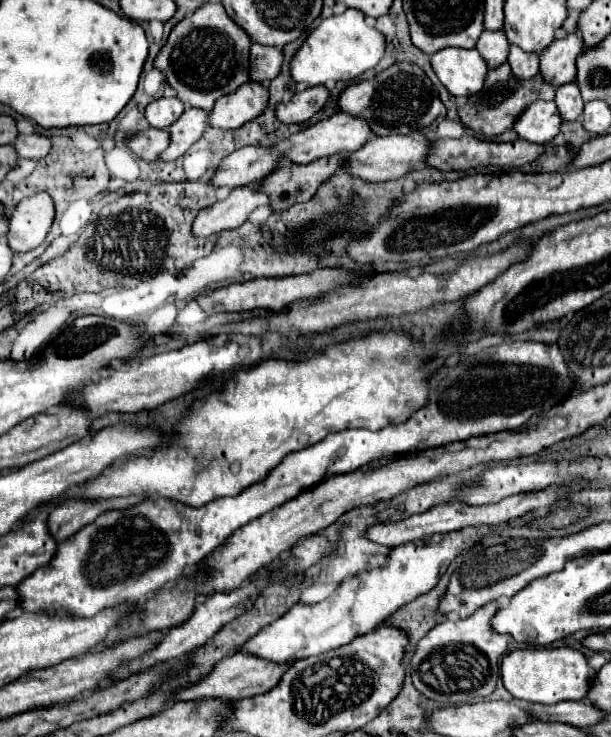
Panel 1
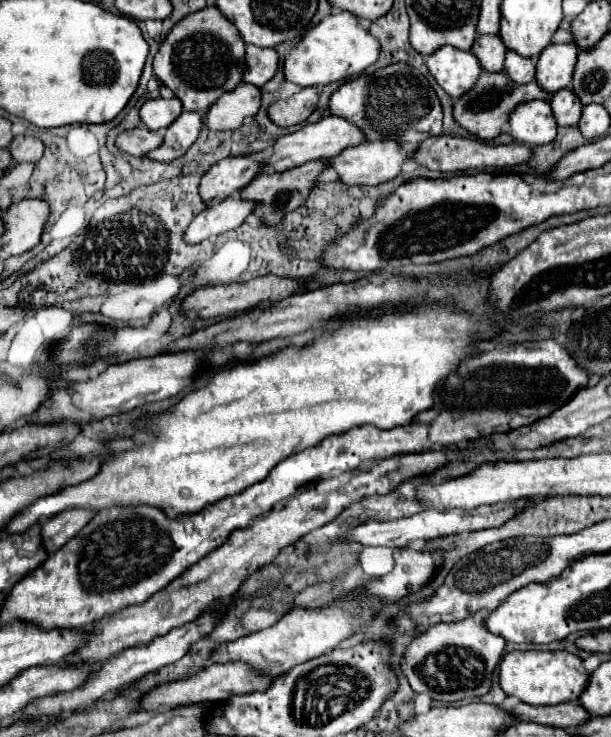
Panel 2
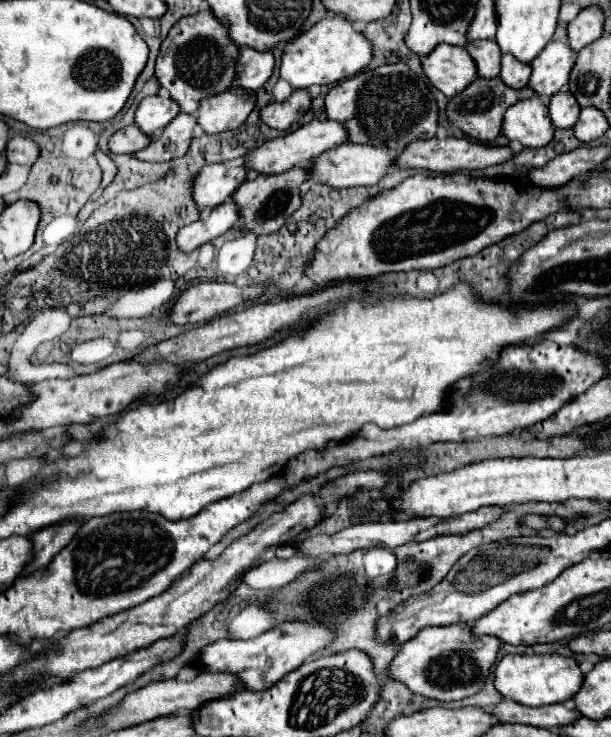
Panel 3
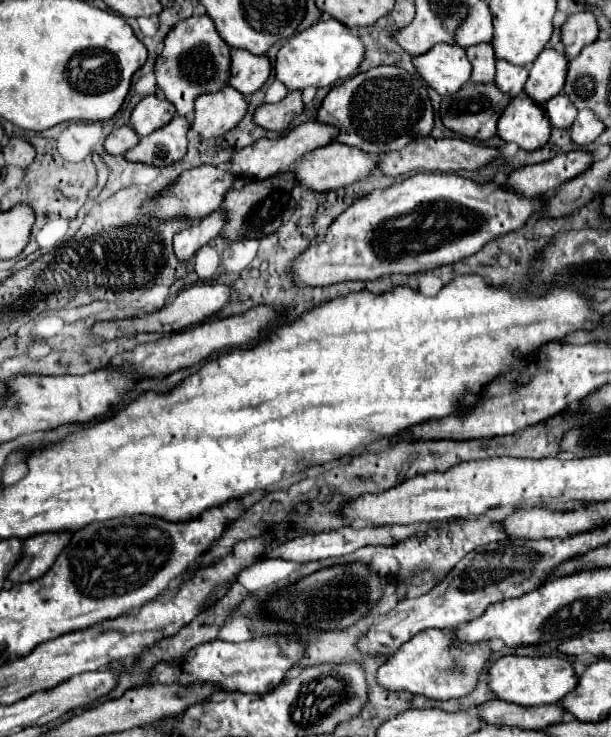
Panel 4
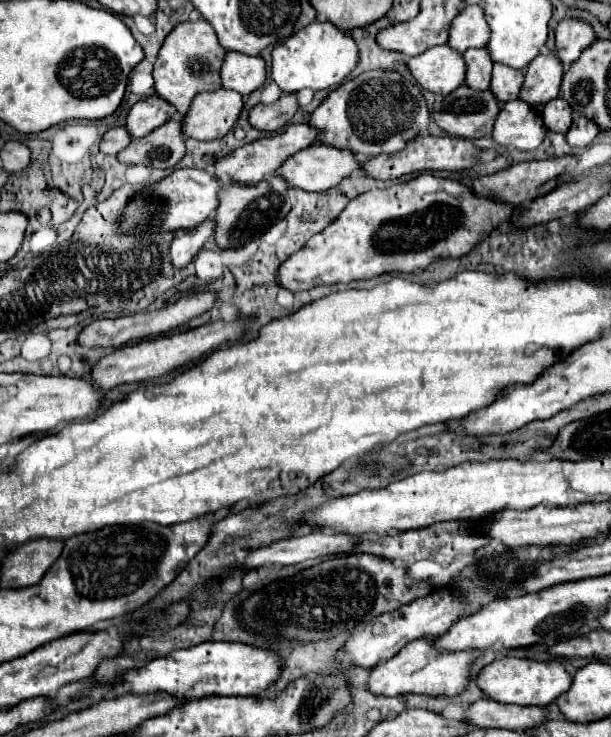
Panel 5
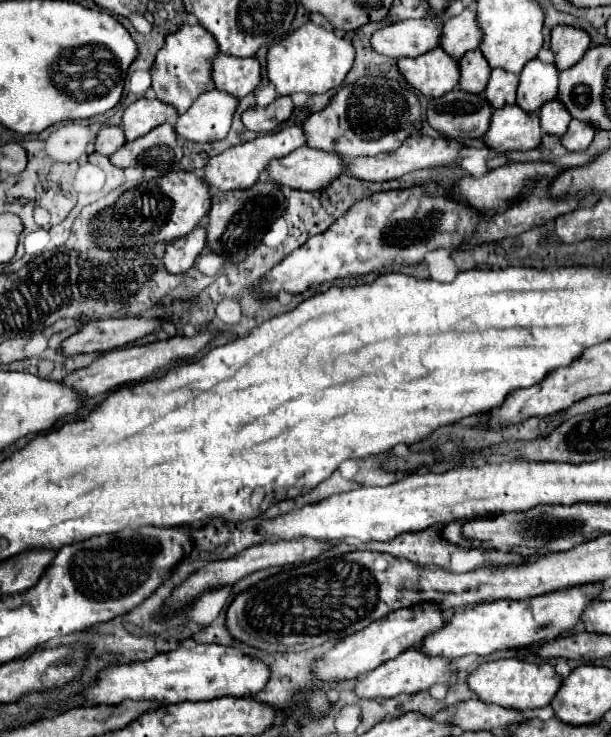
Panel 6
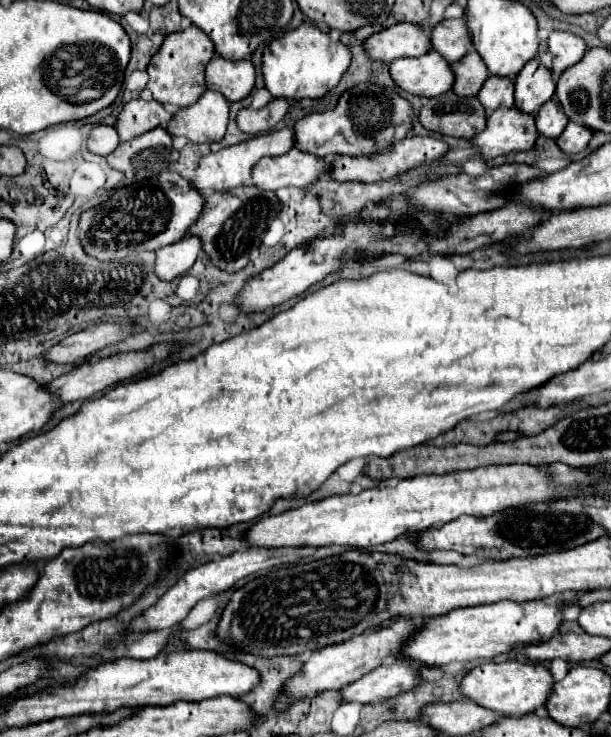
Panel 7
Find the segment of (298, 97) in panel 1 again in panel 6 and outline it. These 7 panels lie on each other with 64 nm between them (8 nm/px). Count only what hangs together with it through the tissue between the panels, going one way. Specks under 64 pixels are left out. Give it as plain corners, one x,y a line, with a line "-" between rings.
280,96
268,106
254,106
242,114
242,122
254,132
274,132
294,112
290,96

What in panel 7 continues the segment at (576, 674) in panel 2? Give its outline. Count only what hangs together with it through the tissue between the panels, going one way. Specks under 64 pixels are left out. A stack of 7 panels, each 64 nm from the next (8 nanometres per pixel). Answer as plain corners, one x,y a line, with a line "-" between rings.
506,660
506,662
486,662
476,666
462,678
460,690
468,700
484,708
490,708
504,716
524,716
548,702
548,692
552,684
554,678
546,666

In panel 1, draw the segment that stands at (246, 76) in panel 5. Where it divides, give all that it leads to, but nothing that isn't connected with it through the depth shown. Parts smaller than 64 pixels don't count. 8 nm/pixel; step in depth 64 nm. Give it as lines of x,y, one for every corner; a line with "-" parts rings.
252,44
250,48
250,78
258,82
270,82
280,74
284,60
282,48

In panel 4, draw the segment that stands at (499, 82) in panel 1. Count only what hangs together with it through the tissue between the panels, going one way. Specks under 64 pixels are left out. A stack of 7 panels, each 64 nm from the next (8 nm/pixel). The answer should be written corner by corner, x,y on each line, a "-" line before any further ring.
468,82
464,88
460,88
460,92
452,94
452,96
446,96
442,100
440,118
442,118
444,126
454,130
456,134
462,134
466,138
476,138
476,140
484,142
484,140
490,140
496,134
498,118
510,102
512,102
512,98
504,96
504,92
500,92
500,88
496,88
494,82
488,82
488,84

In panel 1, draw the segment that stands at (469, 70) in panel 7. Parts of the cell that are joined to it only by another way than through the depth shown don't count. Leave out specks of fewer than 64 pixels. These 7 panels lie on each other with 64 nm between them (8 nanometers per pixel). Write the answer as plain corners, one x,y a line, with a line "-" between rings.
484,30
478,44
476,44
476,50
484,56
484,60
488,62
488,68
496,68
502,62
506,62
508,52
510,52
510,44
508,44
508,38
504,36
502,30
496,30
496,32

